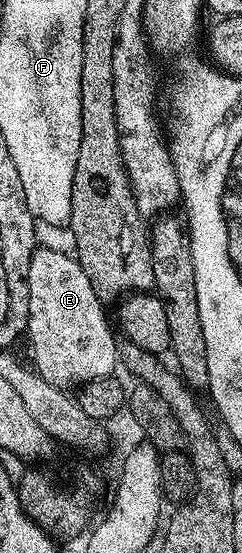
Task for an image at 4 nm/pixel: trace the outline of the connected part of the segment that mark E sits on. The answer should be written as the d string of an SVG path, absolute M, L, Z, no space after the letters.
M36 246L33 261L29 261L29 313L27 314L26 338L31 341L31 357L35 374L41 376L49 385L64 389L82 388L94 379L105 379L112 374L117 359L117 343L111 332L111 323L103 312L104 300L93 289L85 269L81 269L74 254L58 251L55 247Z

